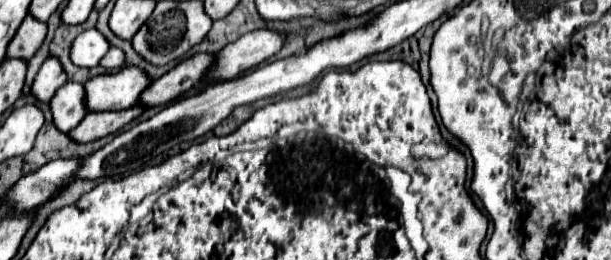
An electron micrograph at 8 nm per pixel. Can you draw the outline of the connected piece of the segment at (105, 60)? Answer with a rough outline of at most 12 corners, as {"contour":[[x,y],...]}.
{"contour":[[112,49],[102,57],[104,69],[118,69],[124,65],[124,53]]}

